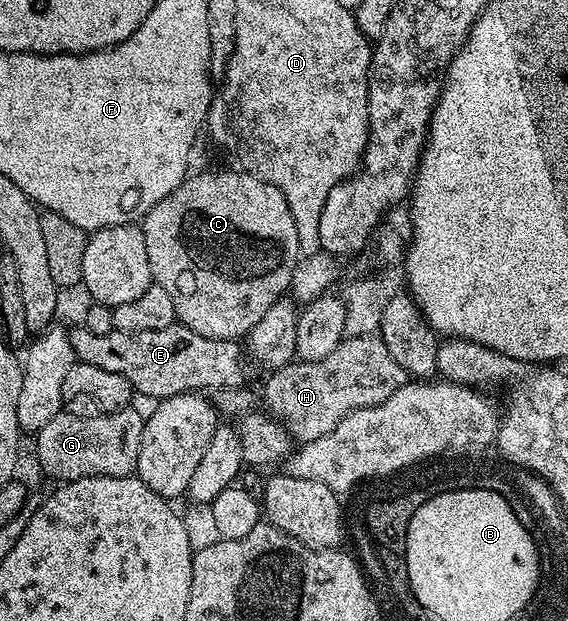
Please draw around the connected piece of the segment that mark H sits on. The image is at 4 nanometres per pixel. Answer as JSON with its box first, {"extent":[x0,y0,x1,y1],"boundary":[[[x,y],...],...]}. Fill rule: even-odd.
{"extent":[262,333,410,444],"boundary":[[[376,333],[345,337],[338,349],[322,357],[322,361],[293,361],[271,372],[267,378],[268,384],[262,388],[267,414],[283,424],[297,444],[309,443],[330,433],[351,411],[386,401],[410,379],[402,365],[390,357],[390,349],[386,349]]]}

